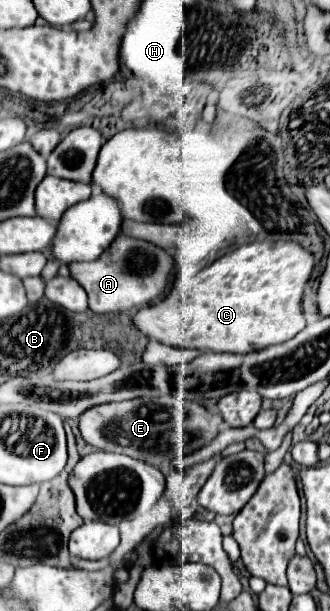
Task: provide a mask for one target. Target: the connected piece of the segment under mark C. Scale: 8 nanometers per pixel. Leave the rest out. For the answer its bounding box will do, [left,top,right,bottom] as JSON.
[134,242,312,354]

